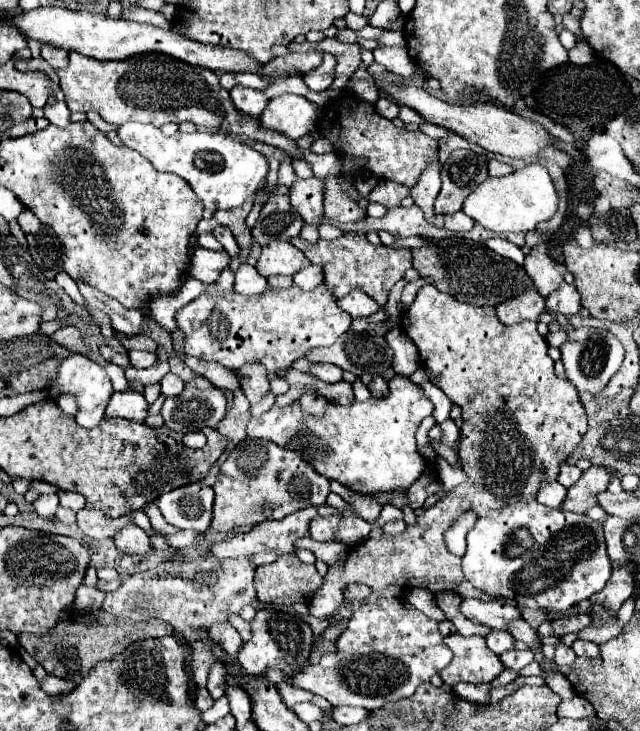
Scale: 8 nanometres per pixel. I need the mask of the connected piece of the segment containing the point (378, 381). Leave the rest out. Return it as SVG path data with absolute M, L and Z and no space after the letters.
M380 376L372 379L368 385L368 389L375 398L384 398L389 394L388 383Z

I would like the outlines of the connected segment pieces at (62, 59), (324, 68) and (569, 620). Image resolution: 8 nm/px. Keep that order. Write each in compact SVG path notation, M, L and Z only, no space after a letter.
M41 46L41 56L45 62L49 62L55 70L63 70L69 64L69 52L67 50L57 50L53 46Z
M323 54L321 66L317 66L315 70L311 70L309 74L303 76L305 84L309 86L309 90L313 90L313 92L327 90L331 86L331 80L333 80L335 66L337 66L337 58L333 54Z
M577 614L577 616L567 616L567 618L559 618L559 620L547 620L539 626L539 636L563 636L569 632L579 632L583 628L587 628L591 624L591 616L589 614Z

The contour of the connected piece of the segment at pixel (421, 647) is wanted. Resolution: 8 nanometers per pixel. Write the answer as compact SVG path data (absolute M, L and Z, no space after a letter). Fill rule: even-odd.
M379 598L375 604L363 604L359 610L353 612L347 630L339 636L335 646L339 664L331 664L331 660L325 660L323 656L319 664L311 664L303 672L295 674L291 678L291 684L309 690L317 696L323 696L333 706L359 706L365 710L379 710L387 702L411 696L419 684L429 682L431 676L439 674L453 658L451 650L443 644L443 636L437 630L437 622L413 608L405 598Z

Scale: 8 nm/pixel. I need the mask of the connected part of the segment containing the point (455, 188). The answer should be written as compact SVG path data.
M455 150L441 166L441 192L435 200L437 214L459 212L465 198L485 182L487 178L487 156L471 150Z

